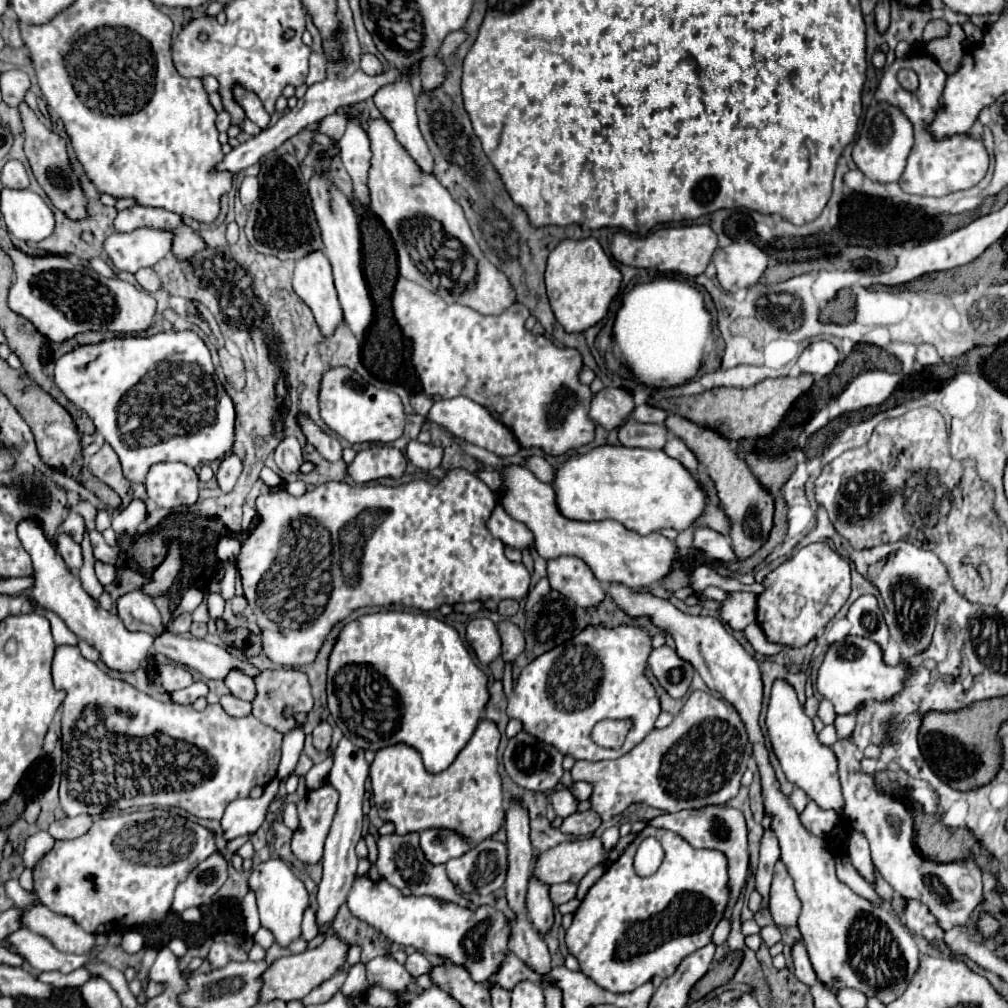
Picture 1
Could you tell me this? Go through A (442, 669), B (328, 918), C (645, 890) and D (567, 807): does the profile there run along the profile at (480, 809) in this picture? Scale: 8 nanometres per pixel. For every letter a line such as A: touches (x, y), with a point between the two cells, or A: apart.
A: touches (422, 758)
B: touches (368, 774)
C: apart
D: apart

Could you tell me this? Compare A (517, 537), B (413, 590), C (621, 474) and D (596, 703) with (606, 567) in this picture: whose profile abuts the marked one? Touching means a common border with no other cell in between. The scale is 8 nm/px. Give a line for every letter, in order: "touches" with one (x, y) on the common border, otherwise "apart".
A: touches (518, 521)
B: touches (494, 497)
C: touches (596, 520)
D: apart

